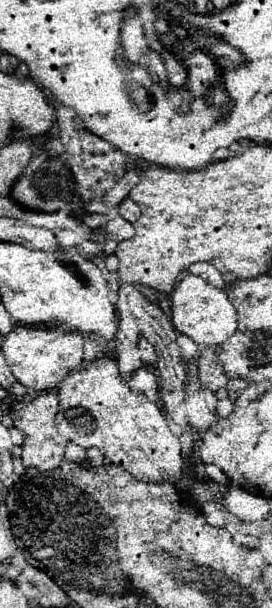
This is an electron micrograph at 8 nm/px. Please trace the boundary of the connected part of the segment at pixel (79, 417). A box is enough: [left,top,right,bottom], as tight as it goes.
[59,360,188,487]

